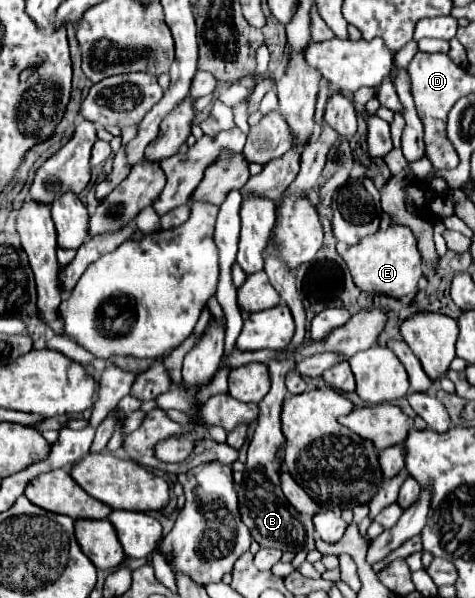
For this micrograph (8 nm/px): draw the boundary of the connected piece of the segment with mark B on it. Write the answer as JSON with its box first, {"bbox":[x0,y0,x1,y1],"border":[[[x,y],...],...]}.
{"bbox":[237,358,315,552],"border":[[[281,358],[281,360],[271,360],[269,362],[269,374],[271,374],[271,390],[267,396],[259,402],[259,420],[257,428],[253,434],[253,440],[247,450],[247,462],[245,462],[245,472],[243,480],[237,486],[237,496],[239,496],[239,510],[241,510],[241,520],[249,528],[253,540],[257,540],[263,548],[279,548],[281,552],[311,552],[315,550],[315,528],[311,516],[303,516],[295,512],[291,504],[287,504],[287,498],[281,492],[279,484],[279,472],[277,472],[277,462],[275,462],[275,452],[277,446],[283,444],[283,432],[281,432],[281,406],[287,396],[285,388],[285,374],[293,370],[295,358]]]}

